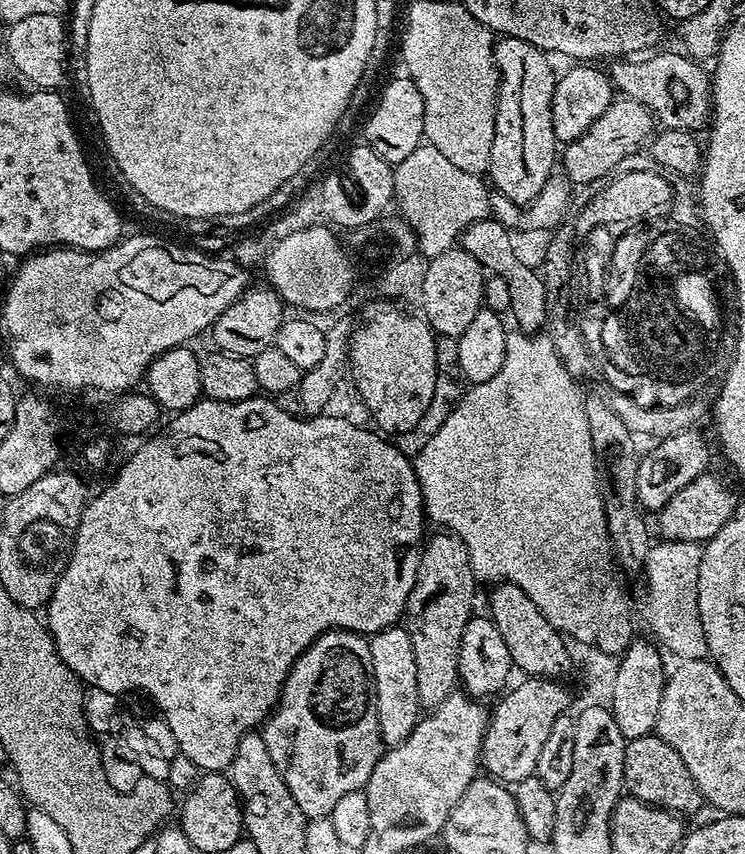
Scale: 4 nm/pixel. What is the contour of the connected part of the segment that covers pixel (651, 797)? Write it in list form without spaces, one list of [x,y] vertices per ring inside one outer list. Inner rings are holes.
[[[655,734],[634,738],[625,743],[624,788],[629,797],[675,814],[696,812],[700,804],[705,803],[690,770],[686,770],[686,762],[678,758],[678,750],[674,750],[674,746],[670,746],[662,737]]]

